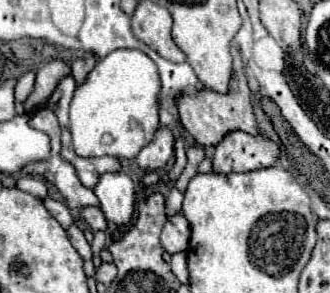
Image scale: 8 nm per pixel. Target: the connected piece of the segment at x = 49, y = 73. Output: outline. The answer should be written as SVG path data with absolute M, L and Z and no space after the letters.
M51 61L51 63L47 63L43 69L39 69L39 71L37 71L37 79L35 79L35 89L33 89L33 93L27 97L27 101L23 103L23 105L25 105L25 113L33 113L33 111L37 111L39 107L43 107L43 105L49 101L51 93L55 91L57 83L59 83L63 77L67 77L69 73L71 73L71 69L69 69L69 65L63 63L63 61Z

